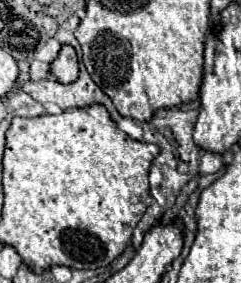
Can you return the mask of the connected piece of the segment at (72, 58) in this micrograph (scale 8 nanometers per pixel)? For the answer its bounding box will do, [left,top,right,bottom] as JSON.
[52,45,80,83]

